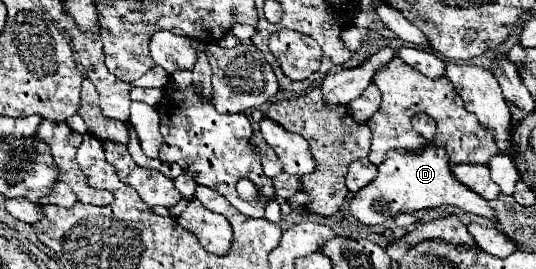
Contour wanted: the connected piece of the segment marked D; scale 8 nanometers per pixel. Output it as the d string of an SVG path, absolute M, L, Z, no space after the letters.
M426 145L426 149L412 153L402 149L392 149L384 155L384 161L378 165L376 179L360 189L354 199L350 201L352 215L364 225L380 225L388 217L396 217L400 213L414 213L424 209L438 209L442 205L452 205L468 213L492 217L494 211L490 209L488 201L482 199L478 193L456 181L450 161L444 147Z

